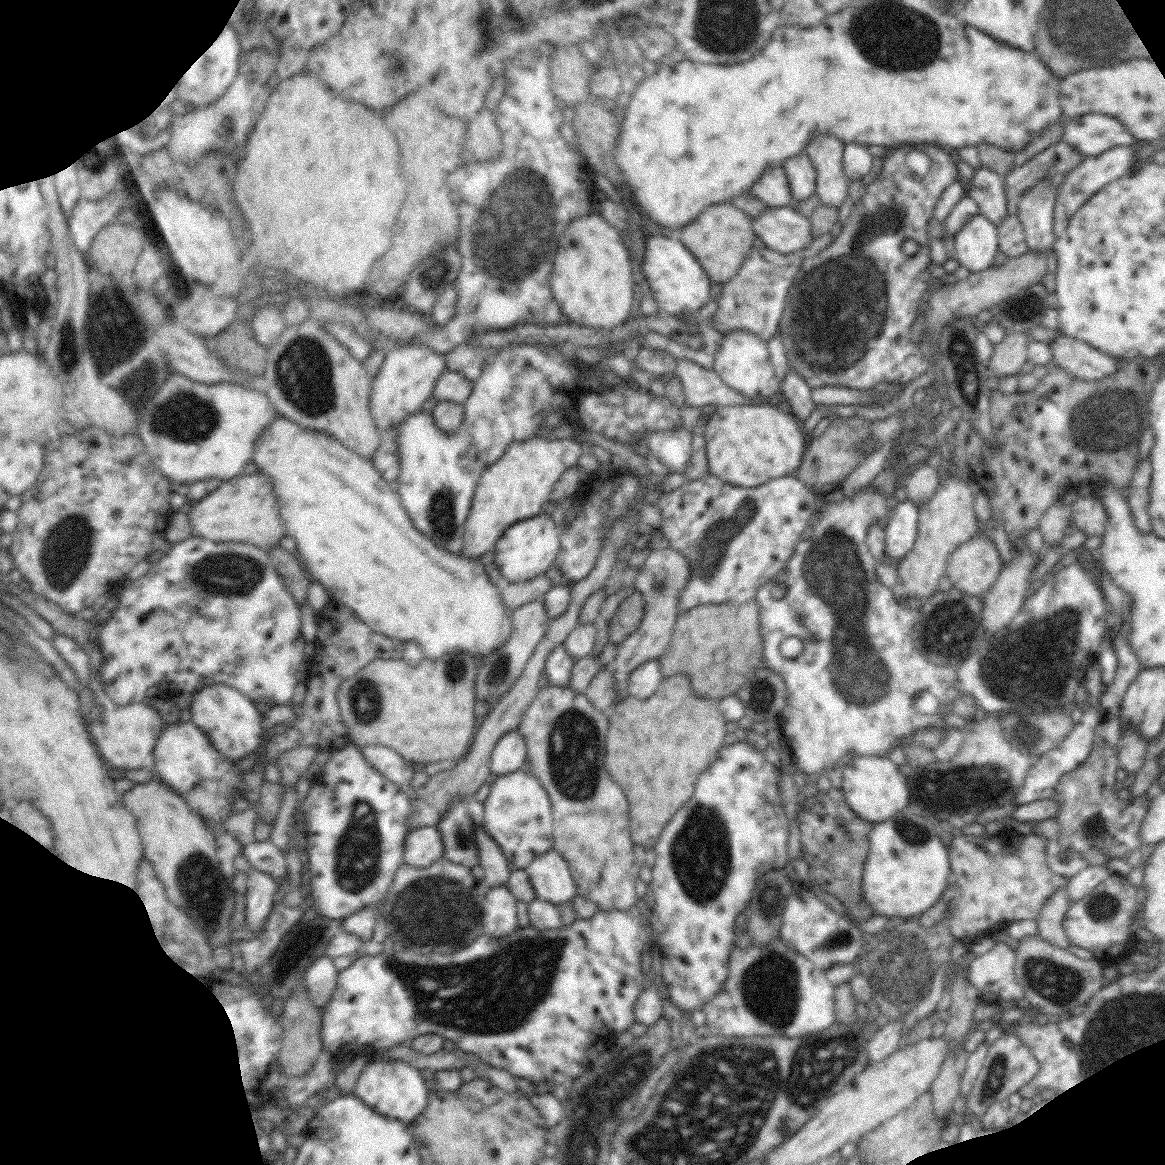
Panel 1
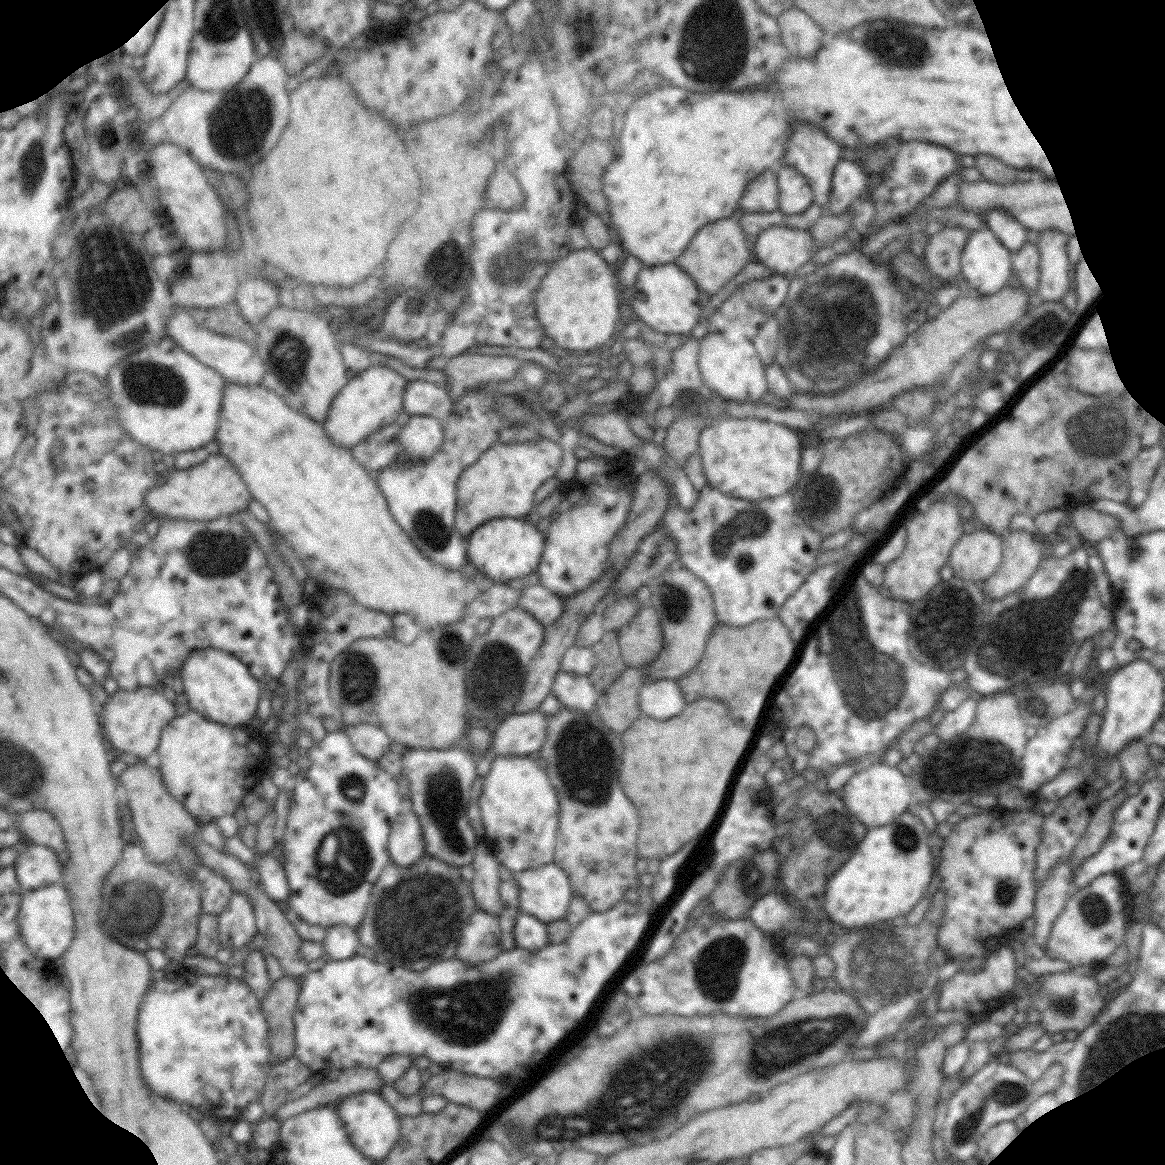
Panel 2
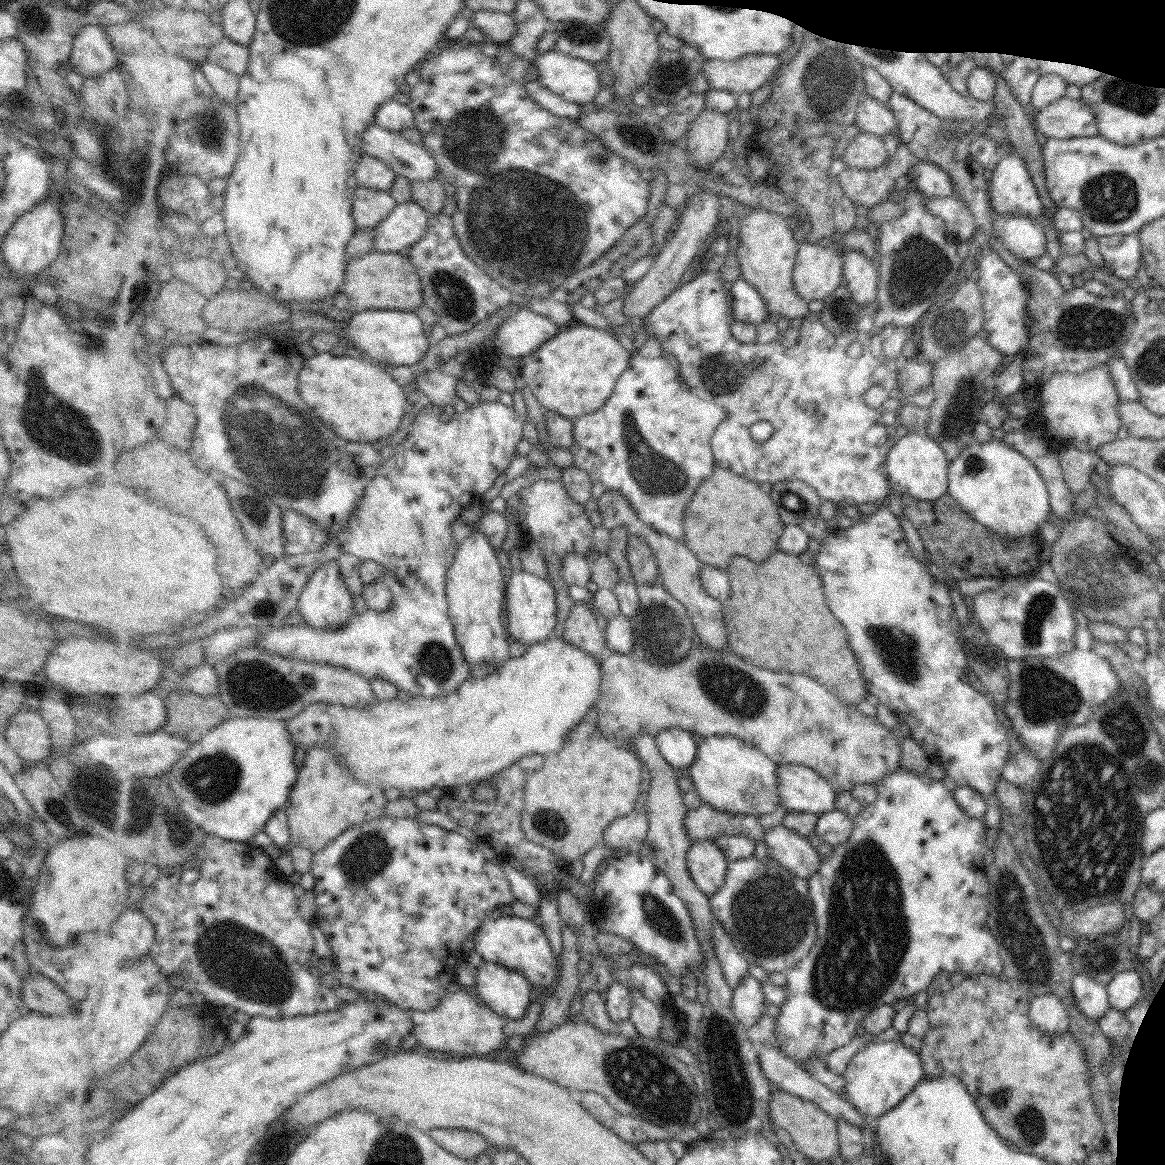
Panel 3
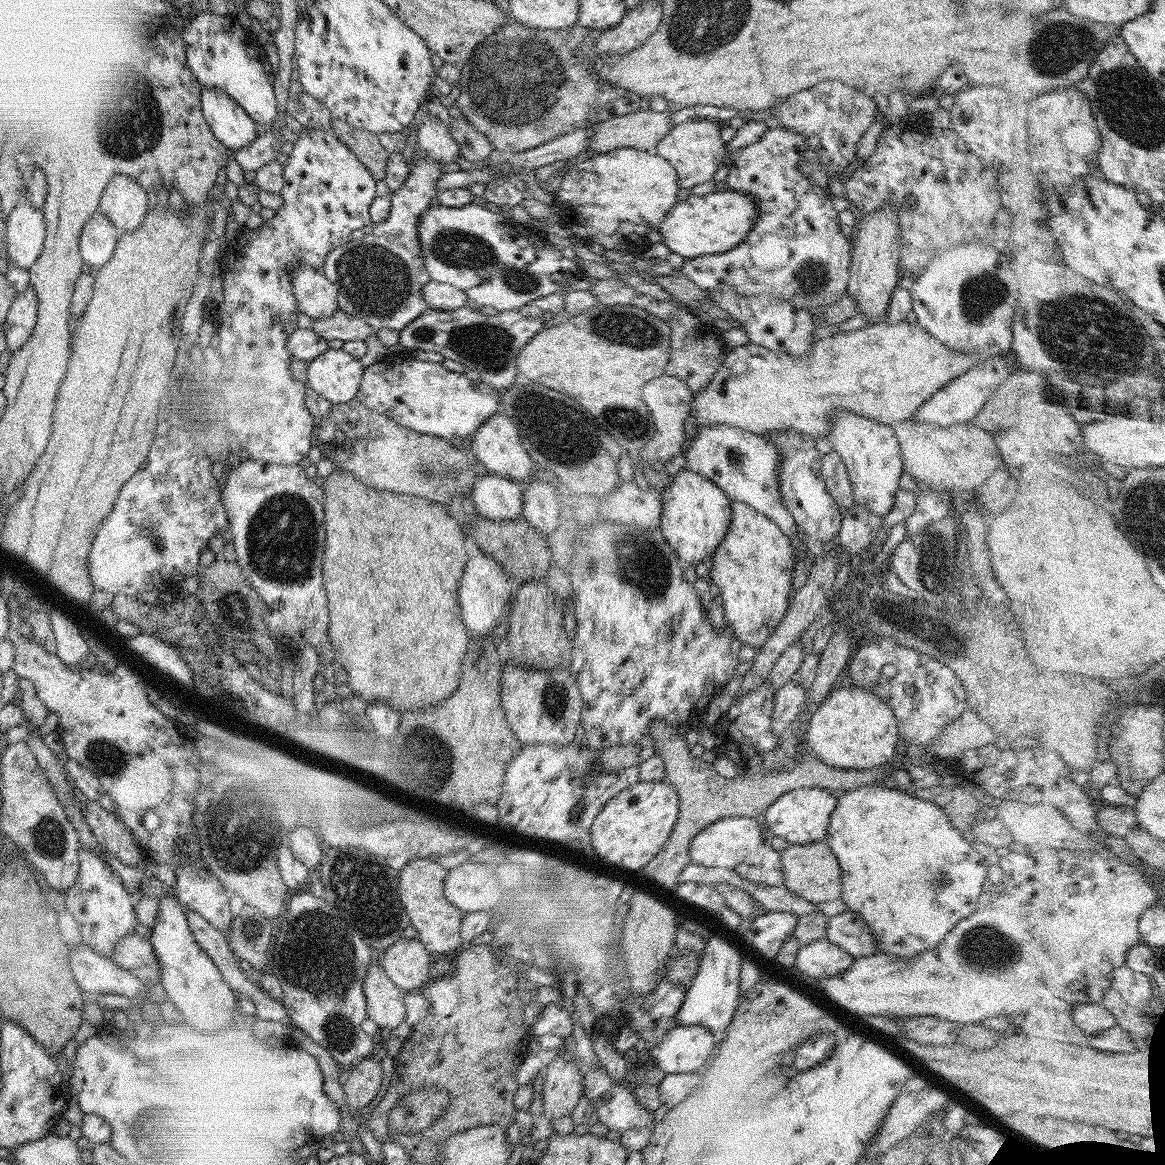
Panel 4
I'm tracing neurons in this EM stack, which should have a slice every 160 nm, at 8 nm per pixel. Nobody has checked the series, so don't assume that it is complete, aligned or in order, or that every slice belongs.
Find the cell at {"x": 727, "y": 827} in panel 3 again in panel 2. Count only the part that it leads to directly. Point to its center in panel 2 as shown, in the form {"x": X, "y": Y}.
{"x": 486, "y": 896}

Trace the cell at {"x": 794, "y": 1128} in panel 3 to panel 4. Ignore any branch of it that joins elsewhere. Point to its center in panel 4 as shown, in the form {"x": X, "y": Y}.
{"x": 373, "y": 155}

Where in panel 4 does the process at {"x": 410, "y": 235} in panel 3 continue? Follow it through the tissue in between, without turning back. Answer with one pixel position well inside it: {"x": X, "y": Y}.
{"x": 762, "y": 941}

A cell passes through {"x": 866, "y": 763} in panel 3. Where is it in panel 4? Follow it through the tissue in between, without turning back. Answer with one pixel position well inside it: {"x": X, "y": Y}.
{"x": 379, "y": 452}

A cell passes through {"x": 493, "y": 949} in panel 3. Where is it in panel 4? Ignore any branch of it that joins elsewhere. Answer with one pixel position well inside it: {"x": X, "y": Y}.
{"x": 702, "y": 226}

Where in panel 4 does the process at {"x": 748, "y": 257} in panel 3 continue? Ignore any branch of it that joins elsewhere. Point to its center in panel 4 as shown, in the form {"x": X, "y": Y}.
{"x": 439, "y": 923}

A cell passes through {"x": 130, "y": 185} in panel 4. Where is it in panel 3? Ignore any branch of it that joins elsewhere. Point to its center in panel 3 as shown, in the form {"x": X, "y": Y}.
{"x": 1048, "y": 1013}

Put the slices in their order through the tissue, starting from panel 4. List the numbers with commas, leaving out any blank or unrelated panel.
4, 2, 1, 3

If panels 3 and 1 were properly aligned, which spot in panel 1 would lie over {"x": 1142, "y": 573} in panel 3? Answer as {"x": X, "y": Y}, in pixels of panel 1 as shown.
{"x": 934, "y": 1003}

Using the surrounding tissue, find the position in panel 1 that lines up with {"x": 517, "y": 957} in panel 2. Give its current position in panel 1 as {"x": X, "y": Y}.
{"x": 531, "y": 942}

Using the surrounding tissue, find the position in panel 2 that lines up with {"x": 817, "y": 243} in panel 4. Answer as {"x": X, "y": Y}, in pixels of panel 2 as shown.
{"x": 176, "y": 559}

